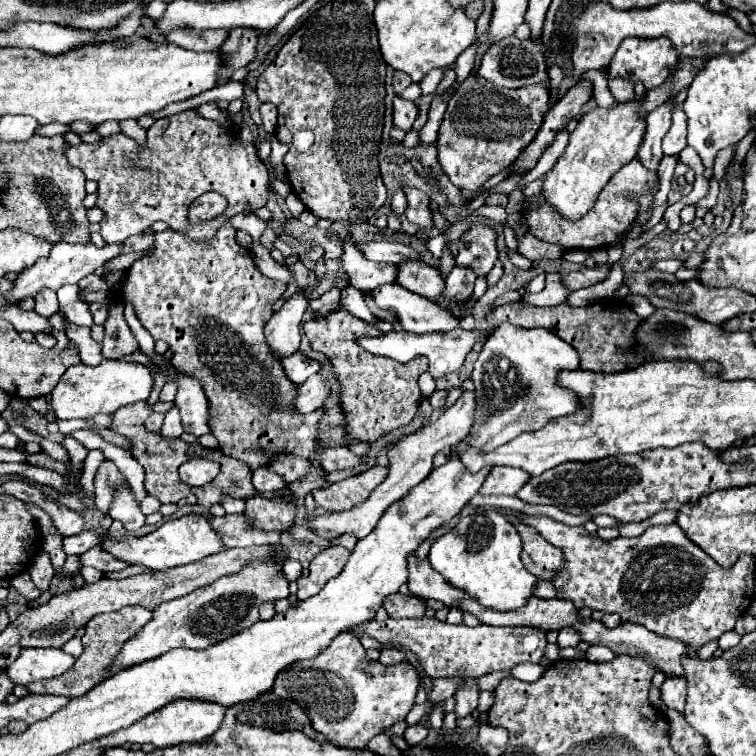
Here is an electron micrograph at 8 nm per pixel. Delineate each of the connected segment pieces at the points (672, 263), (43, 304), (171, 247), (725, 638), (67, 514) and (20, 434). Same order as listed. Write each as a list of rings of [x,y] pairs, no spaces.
[[[666,259],[666,261],[656,261],[656,263],[654,263],[654,267],[656,267],[656,269],[660,269],[660,271],[676,273],[678,269],[682,269],[682,267],[684,267],[684,263],[682,263],[682,261],[678,261],[678,259]]]
[[[42,289],[38,295],[36,295],[36,307],[34,307],[36,313],[40,313],[42,317],[50,317],[52,313],[58,311],[58,299],[56,299],[56,293],[52,289]]]
[[[228,221],[212,239],[204,243],[194,243],[186,235],[176,235],[172,229],[156,233],[150,253],[134,261],[126,271],[122,287],[116,293],[116,301],[122,305],[132,305],[136,317],[148,329],[148,333],[154,339],[170,343],[170,363],[178,371],[202,383],[210,405],[208,427],[226,455],[244,461],[250,469],[264,467],[264,463],[268,463],[268,455],[276,451],[288,451],[306,459],[318,459],[328,473],[358,465],[362,459],[356,457],[348,447],[322,445],[318,429],[326,413],[324,407],[312,413],[294,411],[294,399],[298,397],[296,393],[300,385],[292,383],[286,377],[280,359],[274,355],[272,347],[268,347],[262,331],[264,323],[272,317],[270,305],[282,297],[286,283],[264,277],[254,265],[250,251],[236,243],[234,233],[236,231]]]
[[[734,630],[725,632],[719,639],[719,647],[723,650],[730,649],[740,642],[741,636]]]
[[[44,499],[42,501],[42,509],[52,517],[56,529],[62,533],[62,535],[78,535],[84,531],[84,519],[82,515],[62,507],[62,505],[56,505],[56,501],[52,499]]]
[[[10,427],[10,431],[20,439],[20,441],[24,441],[24,443],[30,443],[30,441],[34,441],[34,443],[40,443],[42,441],[42,437],[40,435],[36,435],[36,433],[32,433],[32,431],[28,431],[28,429],[24,429],[24,427]]]

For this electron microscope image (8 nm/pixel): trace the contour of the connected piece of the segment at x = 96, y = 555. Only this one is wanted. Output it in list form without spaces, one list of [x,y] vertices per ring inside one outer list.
[[[94,547],[94,549],[86,551],[86,553],[82,553],[78,559],[80,559],[82,565],[94,567],[94,569],[98,569],[98,571],[102,571],[102,573],[104,573],[104,571],[120,571],[120,569],[126,569],[126,567],[128,567],[126,563],[120,563],[118,559],[114,559],[112,555],[100,551],[98,547]]]

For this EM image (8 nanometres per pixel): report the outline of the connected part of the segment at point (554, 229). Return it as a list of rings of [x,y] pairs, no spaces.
[[[632,159],[628,165],[624,165],[610,181],[608,185],[598,193],[592,209],[580,217],[578,221],[570,221],[566,217],[562,217],[552,205],[548,205],[546,201],[540,207],[528,207],[522,211],[522,219],[528,223],[528,231],[538,237],[540,241],[546,243],[554,243],[554,245],[562,245],[564,249],[584,249],[584,251],[592,251],[592,249],[602,249],[602,247],[610,247],[616,243],[622,243],[626,237],[628,227],[632,227],[632,223],[636,221],[638,215],[638,203],[634,203],[636,195],[644,195],[646,191],[652,191],[652,187],[656,187],[656,183],[660,181],[656,171],[646,169],[640,159]]]

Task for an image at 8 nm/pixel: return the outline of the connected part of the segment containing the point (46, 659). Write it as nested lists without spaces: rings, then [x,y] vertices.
[[[24,647],[24,651],[20,651],[18,659],[6,671],[16,685],[26,685],[62,675],[68,667],[72,667],[72,663],[74,657],[66,655],[62,649]]]

